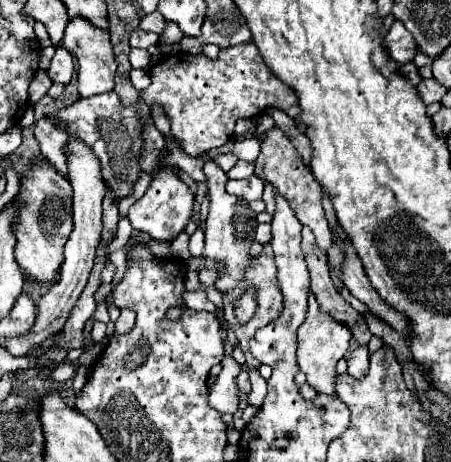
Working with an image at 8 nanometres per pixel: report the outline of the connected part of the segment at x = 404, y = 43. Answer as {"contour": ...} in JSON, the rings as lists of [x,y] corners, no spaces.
{"contour":[[[393,22],[389,34],[383,40],[383,46],[385,46],[389,58],[393,58],[393,62],[397,66],[411,62],[417,54],[417,44],[401,22]]]}

